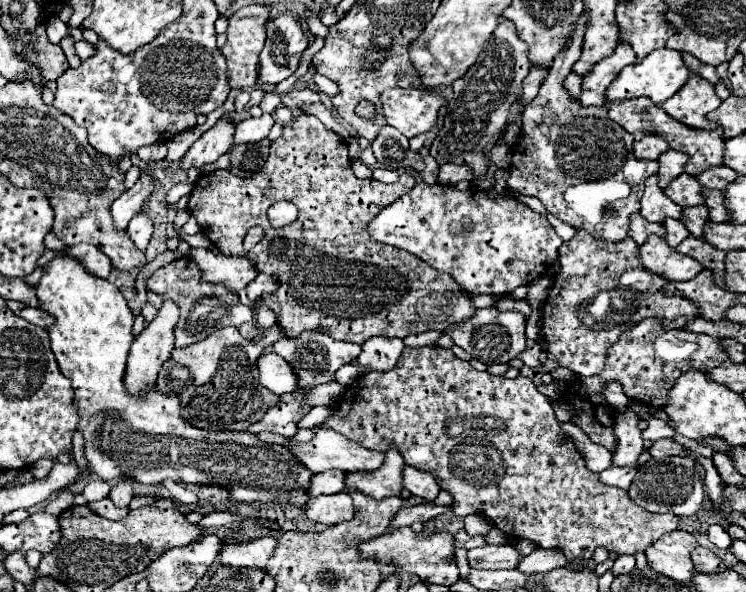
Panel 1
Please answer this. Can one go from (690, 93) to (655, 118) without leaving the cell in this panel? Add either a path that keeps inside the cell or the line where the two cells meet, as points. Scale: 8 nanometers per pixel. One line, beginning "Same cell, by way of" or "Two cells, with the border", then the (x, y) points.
Two cells, with the border (660, 105), (671, 118), (687, 126), (703, 130), (714, 130), (718, 127)

